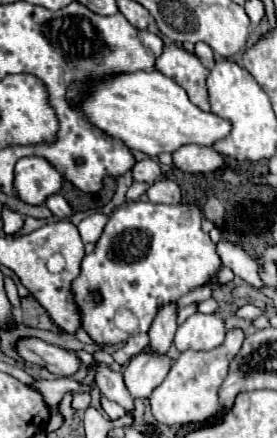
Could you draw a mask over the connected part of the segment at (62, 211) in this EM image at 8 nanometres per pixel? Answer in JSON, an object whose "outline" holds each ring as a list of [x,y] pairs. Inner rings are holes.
{"outline":[[[54,193],[54,195],[50,195],[46,201],[44,201],[44,205],[56,215],[56,217],[60,217],[60,219],[64,219],[64,217],[68,217],[68,215],[72,215],[72,209],[70,209],[70,205],[66,203],[66,199],[60,195],[60,193]]]}

